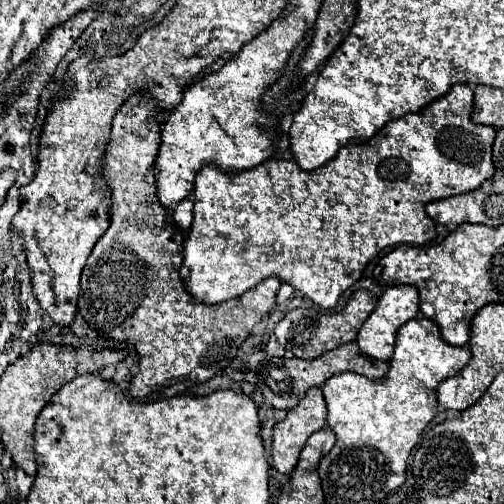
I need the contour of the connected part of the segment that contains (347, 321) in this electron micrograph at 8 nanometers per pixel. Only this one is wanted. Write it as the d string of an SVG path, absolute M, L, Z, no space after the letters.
M360 289L348 299L346 307L338 313L322 313L316 307L312 307L312 309L300 307L300 309L294 309L294 311L286 313L286 317L276 325L274 333L276 333L278 343L284 345L288 351L292 351L294 357L310 361L310 359L320 357L326 351L336 349L342 343L354 341L360 325L368 319L368 315L372 311L374 311L374 297L370 295L370 291Z

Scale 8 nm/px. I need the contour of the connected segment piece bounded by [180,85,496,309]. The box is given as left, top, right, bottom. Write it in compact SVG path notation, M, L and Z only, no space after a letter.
M454 85L446 95L438 97L436 101L426 105L424 109L420 109L416 113L406 113L400 119L392 119L372 139L368 139L364 143L352 143L352 145L342 147L334 159L330 159L326 165L322 165L322 167L318 167L314 171L302 171L302 169L296 167L294 161L284 161L284 159L278 159L278 161L268 159L268 161L260 163L258 167L248 169L248 171L240 171L236 175L234 173L222 173L216 167L204 167L196 175L196 183L194 183L194 221L192 221L192 227L190 227L188 235L186 235L184 251L182 251L184 259L182 259L182 267L180 267L180 279L184 283L184 289L194 299L198 299L200 303L214 305L214 303L222 303L222 301L240 297L242 293L246 293L248 289L252 289L260 281L264 281L268 275L276 275L284 283L292 285L296 291L300 291L308 299L312 299L316 305L320 305L324 309L332 309L338 303L338 297L342 295L342 291L346 291L354 281L360 279L366 263L372 257L376 257L382 249L386 249L390 245L400 245L400 243L426 245L436 237L434 221L424 213L426 203L430 203L434 199L444 199L444 197L452 197L452 195L472 191L472 189L480 187L486 179L490 179L494 175L492 143L494 143L494 137L496 137L496 129L486 127L486 125L474 125L470 121L470 111L472 111L472 89L470 89L470 85Z

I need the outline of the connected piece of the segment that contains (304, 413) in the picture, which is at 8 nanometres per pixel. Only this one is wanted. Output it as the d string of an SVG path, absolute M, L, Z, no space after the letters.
M312 387L304 399L288 411L286 419L274 427L272 465L278 473L290 475L298 463L308 437L326 425L326 403L322 391Z

